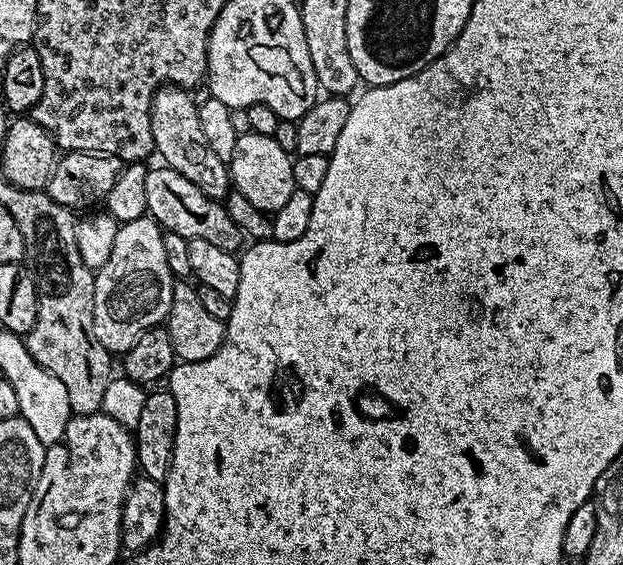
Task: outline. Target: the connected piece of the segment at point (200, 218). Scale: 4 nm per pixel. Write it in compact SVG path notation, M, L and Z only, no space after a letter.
M165 167L151 168L146 175L144 192L148 198L147 214L153 217L165 232L179 233L187 239L208 239L208 243L216 243L216 247L224 247L231 251L243 248L244 234L240 231L240 227L236 227L236 223L232 223L225 204L204 195L204 191L200 191L196 183L184 179L180 171Z

